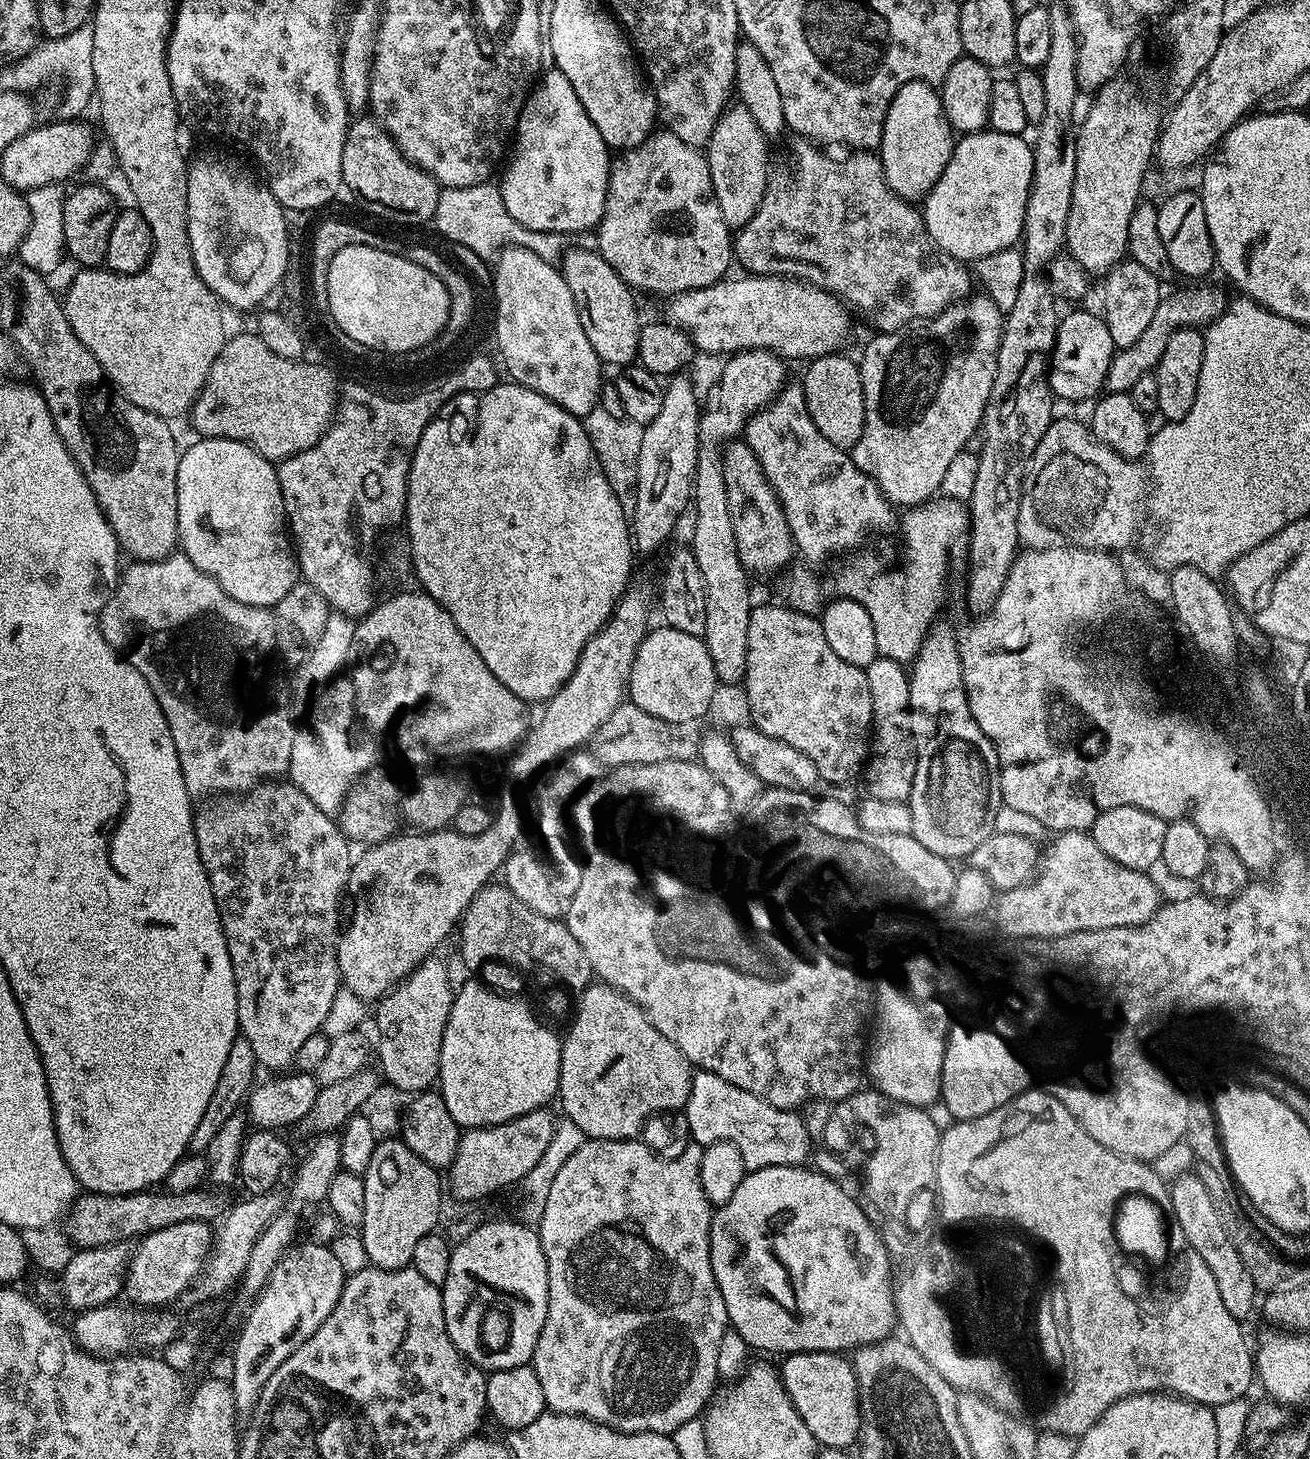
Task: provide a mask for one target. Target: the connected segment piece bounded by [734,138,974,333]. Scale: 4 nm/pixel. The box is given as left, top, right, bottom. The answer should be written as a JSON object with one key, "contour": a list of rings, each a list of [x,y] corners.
{"contour":[[[793,139],[796,169],[792,184],[773,179],[754,218],[734,236],[734,256],[748,274],[787,276],[825,288],[839,296],[849,309],[860,311],[877,333],[898,332],[917,322],[931,320],[948,305],[973,291],[974,276],[969,265],[946,254],[928,236],[924,217],[911,203],[890,190],[882,162],[875,151],[853,151],[845,160],[831,160],[811,140]]]}

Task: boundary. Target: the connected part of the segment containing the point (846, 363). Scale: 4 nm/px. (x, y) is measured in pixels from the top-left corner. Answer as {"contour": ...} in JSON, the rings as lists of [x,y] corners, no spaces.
{"contour":[[[833,354],[831,356],[817,356],[807,365],[804,372],[802,387],[806,406],[814,426],[822,430],[834,446],[850,450],[862,438],[862,430],[866,422],[866,402],[862,394],[862,378],[860,377],[860,365],[845,354]]]}

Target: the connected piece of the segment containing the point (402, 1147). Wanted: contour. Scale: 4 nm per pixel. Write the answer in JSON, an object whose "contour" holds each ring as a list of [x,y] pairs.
{"contour":[[[381,1139],[374,1150],[374,1158],[370,1158],[370,1166],[365,1170],[364,1185],[366,1186],[366,1218],[358,1229],[358,1235],[362,1238],[362,1242],[366,1246],[366,1254],[368,1255],[369,1265],[378,1268],[406,1268],[412,1263],[412,1255],[414,1254],[414,1245],[421,1238],[426,1238],[426,1234],[430,1234],[441,1223],[442,1213],[440,1214],[440,1184],[442,1188],[442,1176],[437,1169],[430,1167],[422,1158],[418,1158],[418,1154],[414,1154],[414,1150],[410,1150],[410,1146],[406,1146],[403,1139],[396,1140]]]}

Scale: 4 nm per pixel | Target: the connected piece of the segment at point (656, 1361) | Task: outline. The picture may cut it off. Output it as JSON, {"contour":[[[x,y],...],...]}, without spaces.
{"contour":[[[633,1138],[631,1140],[589,1140],[585,1139],[580,1149],[575,1150],[574,1154],[562,1165],[562,1170],[555,1175],[551,1183],[550,1192],[548,1193],[542,1211],[539,1213],[540,1224],[538,1231],[542,1250],[546,1258],[546,1274],[548,1275],[548,1305],[546,1306],[546,1322],[542,1326],[542,1334],[538,1338],[538,1346],[534,1346],[534,1354],[530,1361],[532,1369],[538,1374],[538,1382],[542,1382],[542,1394],[544,1395],[545,1405],[553,1412],[562,1414],[574,1414],[575,1416],[585,1416],[599,1424],[605,1424],[611,1428],[616,1428],[620,1432],[657,1432],[667,1436],[678,1430],[682,1422],[690,1422],[697,1419],[707,1409],[714,1393],[717,1391],[716,1382],[718,1383],[718,1346],[721,1345],[722,1336],[730,1328],[728,1315],[726,1314],[726,1302],[722,1302],[722,1290],[718,1290],[718,1282],[714,1278],[714,1270],[710,1266],[710,1226],[712,1225],[712,1213],[714,1205],[708,1200],[703,1192],[702,1178],[702,1158],[704,1148],[693,1142],[678,1154],[678,1158],[664,1160],[660,1156],[653,1154],[645,1146],[643,1139]]]}

